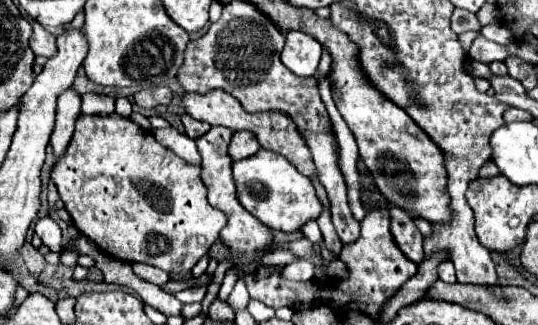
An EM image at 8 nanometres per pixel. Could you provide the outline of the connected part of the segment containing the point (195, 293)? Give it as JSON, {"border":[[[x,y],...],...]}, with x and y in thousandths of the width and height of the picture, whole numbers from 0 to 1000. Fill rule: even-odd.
{"border":[[[362,877],[355,889],[344,889],[336,902],[325,902],[325,914],[336,932],[374,932],[377,914],[381,914],[381,895],[385,895],[385,877]]]}

